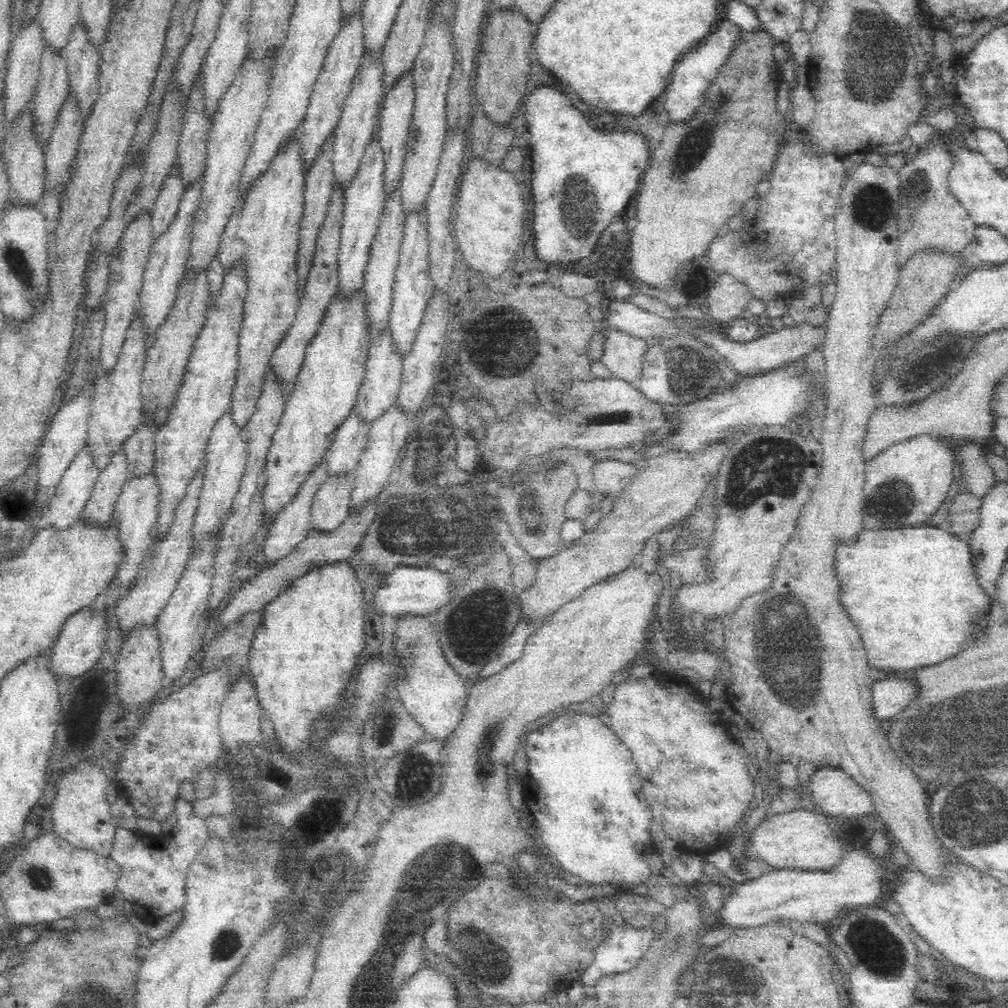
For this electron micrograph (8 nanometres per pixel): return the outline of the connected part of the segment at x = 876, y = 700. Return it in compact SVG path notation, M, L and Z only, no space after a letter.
M881 678L873 683L870 698L870 711L877 721L890 718L900 712L910 698L910 685L904 687L895 680Z

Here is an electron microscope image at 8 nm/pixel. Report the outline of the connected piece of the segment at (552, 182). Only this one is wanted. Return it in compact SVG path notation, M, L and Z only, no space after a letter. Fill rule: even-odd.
M540 84L531 89L524 106L527 128L532 132L529 144L534 170L536 253L548 263L582 260L594 248L600 232L624 210L637 190L640 174L651 157L651 146L638 130L604 132L594 128L572 100L554 86ZM578 176L584 176L584 180ZM576 182L586 182L586 190L584 186L580 190L582 194L574 194Z

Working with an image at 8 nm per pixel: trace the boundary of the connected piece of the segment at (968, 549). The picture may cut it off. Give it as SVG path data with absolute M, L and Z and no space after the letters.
M919 524L902 528L902 530L882 530L882 532L866 530L866 532L862 532L858 536L857 540L858 542L854 546L842 545L838 547L838 572L840 572L840 580L844 584L842 600L844 600L844 604L848 606L848 610L852 614L852 618L854 618L854 624L856 624L856 628L860 632L868 660L872 666L882 671L890 668L918 668L944 663L945 660L952 659L963 648L966 648L968 644L976 642L984 634L987 624L994 618L992 616L994 608L1000 606L999 597L997 596L996 589L994 592L988 592L982 584L981 574L979 574L977 566L974 566L973 548L970 546L966 536L958 536L948 531L946 525L936 528L936 525Z

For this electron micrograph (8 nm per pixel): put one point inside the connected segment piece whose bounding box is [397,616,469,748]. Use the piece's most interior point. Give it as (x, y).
(435, 696)

